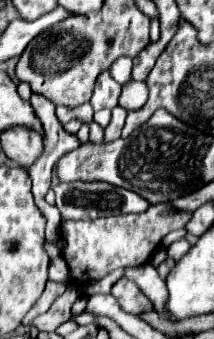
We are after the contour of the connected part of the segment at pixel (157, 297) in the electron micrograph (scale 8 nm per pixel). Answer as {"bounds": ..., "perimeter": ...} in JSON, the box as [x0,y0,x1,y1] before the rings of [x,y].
{"bounds":[126,263,168,311],"perimeter":[[[144,263],[136,269],[126,269],[126,277],[132,279],[144,291],[144,295],[154,303],[154,309],[160,311],[160,305],[168,295],[166,295],[166,283],[164,279],[160,279],[158,271],[150,263]]]}

